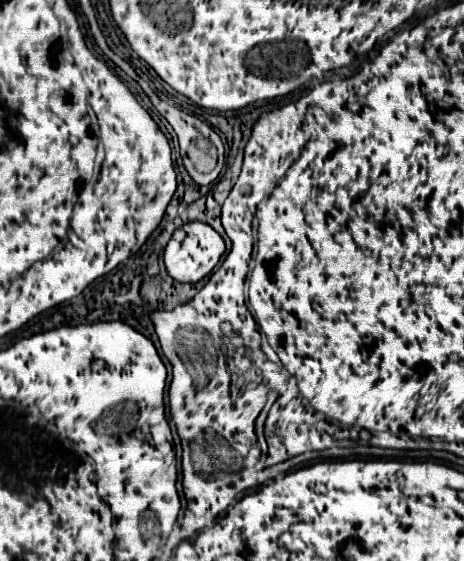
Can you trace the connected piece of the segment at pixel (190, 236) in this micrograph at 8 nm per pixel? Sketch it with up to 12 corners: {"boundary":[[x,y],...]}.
{"boundary":[[187,222],[165,246],[167,274],[199,282],[225,242],[209,224]]}

